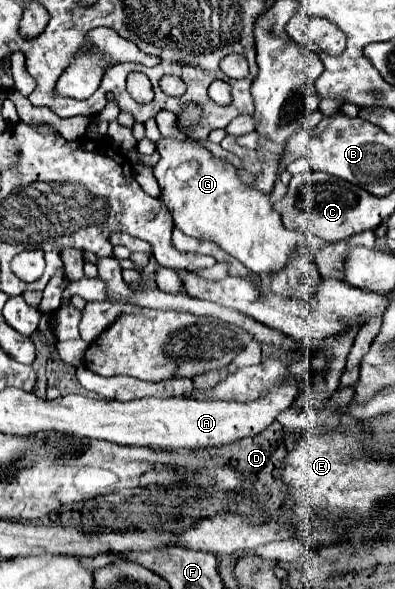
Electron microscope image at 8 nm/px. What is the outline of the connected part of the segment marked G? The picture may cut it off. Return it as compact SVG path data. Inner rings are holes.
M184 104L182 112L176 118L176 128L184 138L162 138L156 144L156 150L160 154L160 162L154 166L154 176L160 182L162 200L168 206L176 228L180 228L188 236L216 242L222 250L226 250L230 256L240 260L254 274L272 274L280 268L284 268L288 264L290 250L296 244L300 244L302 236L298 232L290 232L288 228L284 228L282 218L272 208L270 196L266 196L264 192L258 192L256 188L244 184L238 178L236 166L226 162L224 158L212 156L196 138L192 138L190 132L196 128L196 124L200 120L202 120L202 106L200 104L194 104L194 106Z

